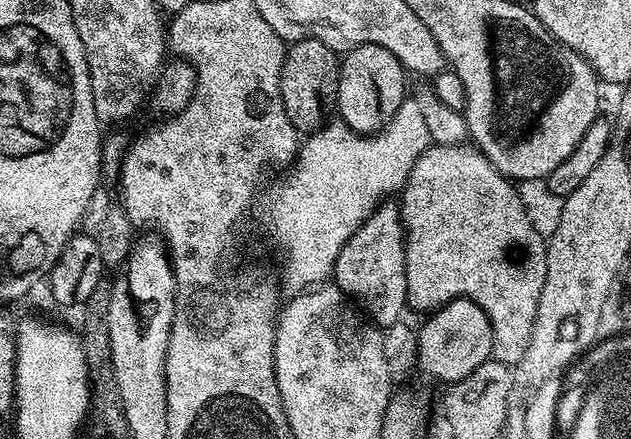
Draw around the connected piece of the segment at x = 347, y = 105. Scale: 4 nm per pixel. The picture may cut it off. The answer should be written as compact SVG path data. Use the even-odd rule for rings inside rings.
M377 44L354 46L342 55L339 63L339 87L335 93L338 117L350 130L365 136L382 131L405 101L403 77L403 66L389 48Z

